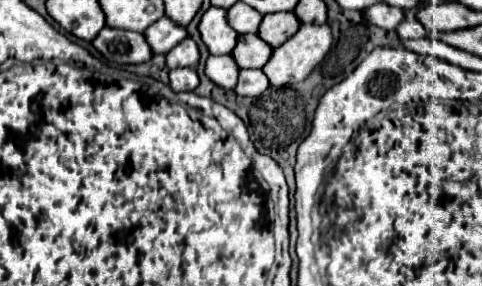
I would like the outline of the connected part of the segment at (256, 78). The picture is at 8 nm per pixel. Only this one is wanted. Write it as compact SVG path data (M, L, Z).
M240 70L236 92L242 96L260 96L270 86L262 70Z

